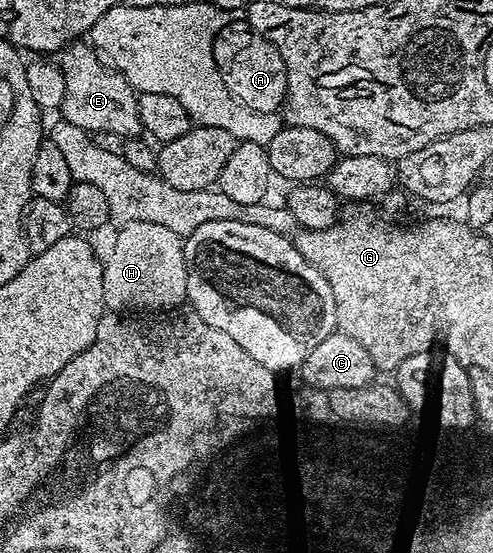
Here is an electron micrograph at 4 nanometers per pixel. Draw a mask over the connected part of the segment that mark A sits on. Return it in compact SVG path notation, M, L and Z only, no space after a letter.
M230 20L218 33L214 41L214 62L232 97L250 110L271 114L282 108L287 95L287 68L276 52L275 45L267 37L254 32L246 20Z

